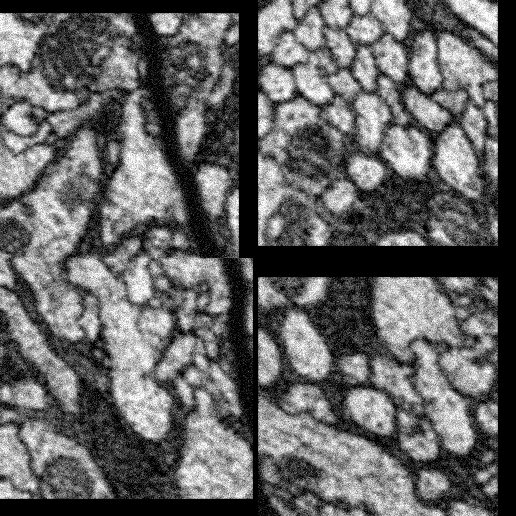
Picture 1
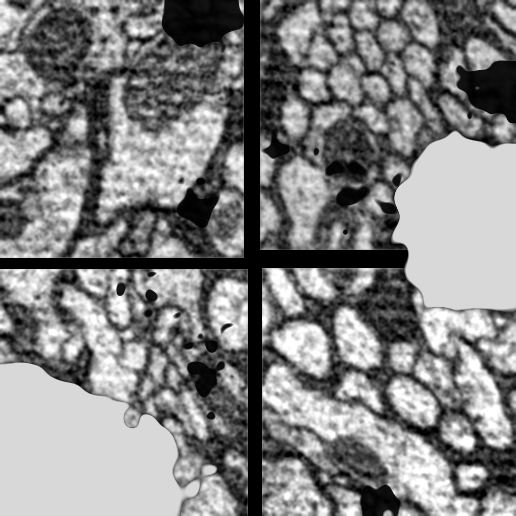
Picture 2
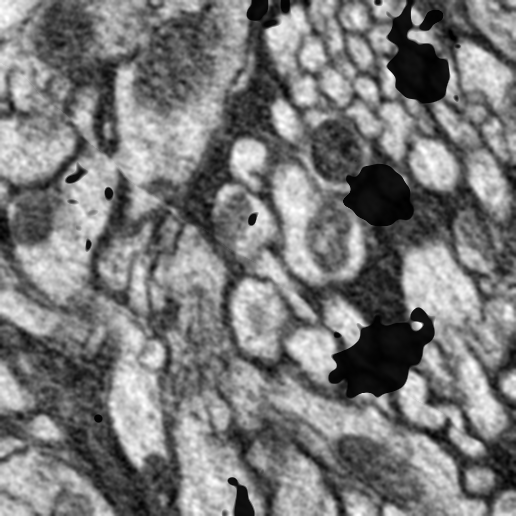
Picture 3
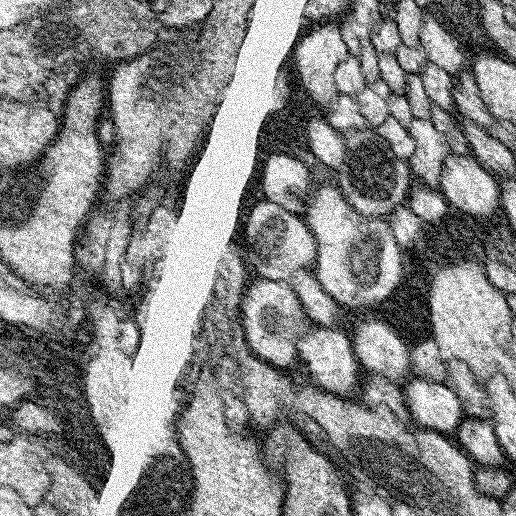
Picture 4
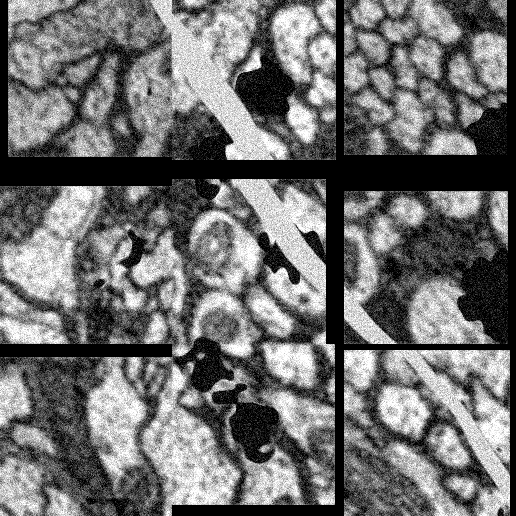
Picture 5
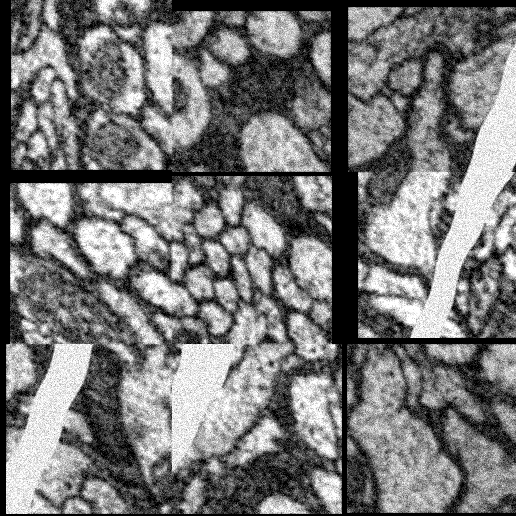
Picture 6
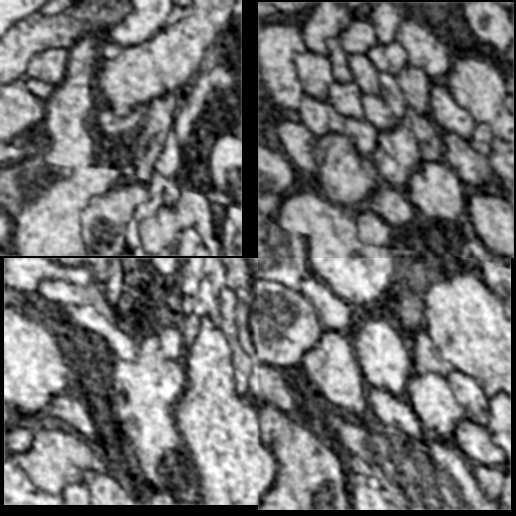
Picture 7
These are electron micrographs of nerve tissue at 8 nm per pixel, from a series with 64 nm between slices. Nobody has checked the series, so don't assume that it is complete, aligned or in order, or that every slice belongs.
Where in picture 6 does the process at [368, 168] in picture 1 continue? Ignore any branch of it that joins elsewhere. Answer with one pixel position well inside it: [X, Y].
[231, 47]

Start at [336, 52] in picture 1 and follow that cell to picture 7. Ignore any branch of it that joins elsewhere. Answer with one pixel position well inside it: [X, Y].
[366, 77]

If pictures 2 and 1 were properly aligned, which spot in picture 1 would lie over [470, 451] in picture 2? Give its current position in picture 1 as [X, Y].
[434, 464]

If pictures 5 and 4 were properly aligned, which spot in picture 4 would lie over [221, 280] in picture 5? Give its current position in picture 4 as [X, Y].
[279, 272]

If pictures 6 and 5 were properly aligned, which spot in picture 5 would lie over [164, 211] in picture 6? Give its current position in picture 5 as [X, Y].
[469, 368]

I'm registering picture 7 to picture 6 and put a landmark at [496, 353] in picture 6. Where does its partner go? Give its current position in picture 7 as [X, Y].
[318, 351]

